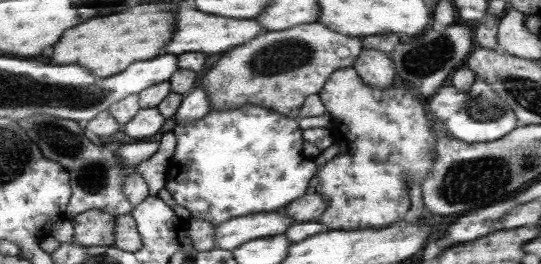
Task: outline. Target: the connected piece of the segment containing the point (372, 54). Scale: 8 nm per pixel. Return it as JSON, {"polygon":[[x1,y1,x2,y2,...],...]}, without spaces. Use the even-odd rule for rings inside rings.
{"polygon":[[364,48,353,67,373,87,386,87,396,81,394,61,380,50]]}

